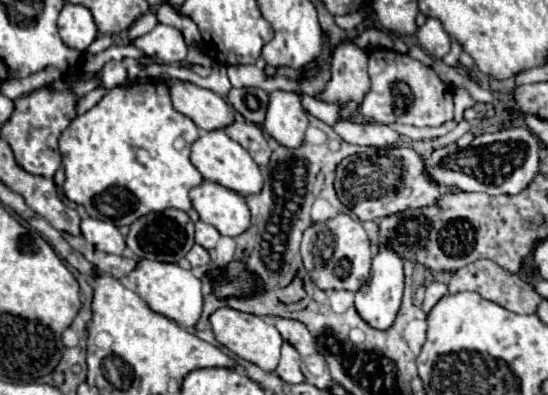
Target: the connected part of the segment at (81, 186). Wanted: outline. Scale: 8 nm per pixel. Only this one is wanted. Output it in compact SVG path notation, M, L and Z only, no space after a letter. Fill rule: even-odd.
M162 81L114 87L90 111L78 115L62 131L60 153L66 171L64 193L70 201L82 205L90 217L114 223L116 227L132 225L138 217L152 211L170 207L188 211L192 207L188 191L204 181L200 171L190 163L190 147L198 135L198 127L188 117L174 111L168 87Z

